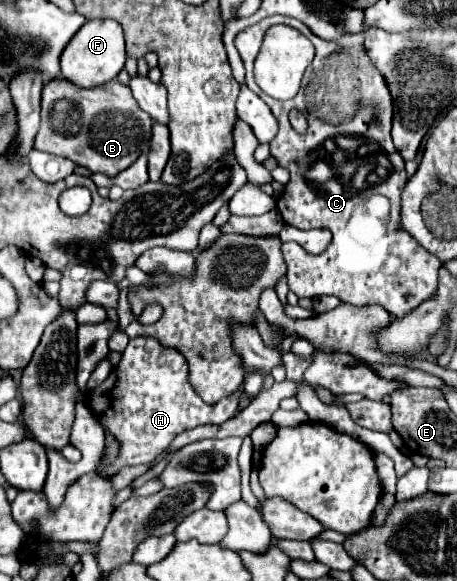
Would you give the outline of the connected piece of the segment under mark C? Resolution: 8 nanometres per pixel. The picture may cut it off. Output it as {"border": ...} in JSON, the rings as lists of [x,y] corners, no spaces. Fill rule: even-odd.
{"border":[[[311,35],[309,39],[311,39],[311,43],[315,45],[315,59],[313,59],[313,63],[307,67],[307,71],[305,71],[305,75],[303,75],[301,89],[299,89],[299,93],[297,93],[295,99],[291,99],[291,101],[277,101],[277,99],[271,99],[269,95],[263,95],[263,91],[259,91],[259,85],[253,81],[253,71],[247,71],[247,87],[249,87],[253,93],[257,93],[257,95],[269,105],[269,109],[273,111],[273,115],[275,115],[277,121],[279,121],[279,133],[277,133],[277,137],[271,141],[271,155],[277,159],[279,167],[285,167],[285,169],[289,171],[289,175],[291,175],[291,179],[289,179],[289,183],[285,185],[285,191],[283,191],[283,195],[281,195],[281,199],[283,199],[283,203],[285,203],[285,211],[283,211],[285,223],[289,223],[289,225],[303,230],[325,227],[331,229],[331,233],[333,233],[331,245],[329,245],[323,253],[319,253],[319,255],[307,253],[301,245],[295,242],[282,244],[281,251],[284,260],[287,261],[289,289],[291,289],[299,299],[301,299],[301,297],[313,299],[313,297],[319,297],[319,295],[335,295],[335,297],[341,299],[343,303],[349,303],[349,305],[355,305],[355,307],[381,305],[383,309],[387,309],[387,313],[389,313],[391,317],[405,317],[407,313],[411,313],[411,309],[417,309],[423,301],[431,299],[431,297],[437,293],[437,271],[439,271],[439,267],[441,267],[441,261],[439,261],[433,253],[429,253],[427,249],[423,249],[409,233],[403,233],[403,229],[399,229],[399,191],[403,189],[403,185],[405,185],[405,181],[407,181],[407,173],[405,173],[405,163],[403,163],[403,159],[399,157],[399,153],[397,153],[397,149],[395,149],[395,145],[393,145],[393,141],[391,141],[393,99],[391,99],[391,93],[389,93],[387,81],[385,81],[385,77],[375,69],[375,65],[371,65],[371,61],[369,61],[369,57],[367,57],[367,53],[365,53],[365,49],[363,49],[363,39],[361,39],[361,37],[349,35],[349,37],[347,37],[347,43],[345,43],[345,37],[341,37],[341,39],[337,39],[337,41],[331,41],[331,43],[321,41],[321,39],[315,37],[315,35]],[[291,109],[299,109],[299,111],[305,113],[305,117],[309,119],[309,133],[299,135],[297,131],[293,131],[293,127],[289,125],[289,119],[287,119],[287,115],[289,115]],[[317,163],[323,163],[323,165],[327,167],[327,175],[331,175],[331,179],[311,179],[311,177],[309,177],[309,171],[311,171]],[[371,195],[383,195],[383,197],[389,199],[389,203],[391,203],[389,221],[385,221],[383,217],[375,217],[375,215],[371,213],[371,211],[373,211],[373,209],[369,207],[369,197],[371,197]]]}

